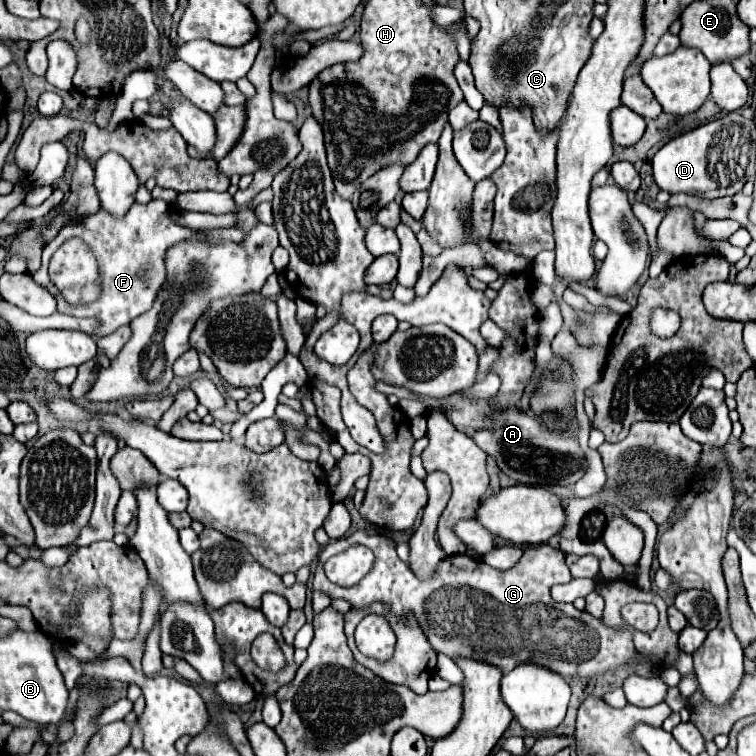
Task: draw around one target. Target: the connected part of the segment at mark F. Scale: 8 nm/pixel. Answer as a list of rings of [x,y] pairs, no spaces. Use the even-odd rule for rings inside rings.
[[[153,199],[147,205],[139,205],[135,203],[129,213],[121,219],[115,219],[113,215],[109,215],[107,211],[99,209],[95,215],[83,219],[81,223],[69,223],[65,225],[59,235],[49,241],[43,249],[43,265],[37,273],[33,273],[31,277],[47,287],[55,299],[57,299],[57,311],[65,313],[65,315],[75,315],[75,317],[95,317],[101,321],[99,329],[95,331],[97,337],[105,337],[109,333],[113,333],[115,329],[119,329],[121,325],[129,325],[135,317],[143,315],[145,311],[151,309],[157,291],[161,289],[163,281],[165,281],[165,251],[169,247],[173,247],[179,241],[187,241],[193,235],[197,235],[197,231],[193,229],[185,229],[177,223],[171,221],[171,207],[163,201],[163,199]],[[67,239],[81,239],[89,245],[89,249],[97,255],[97,269],[101,275],[101,295],[87,305],[81,307],[73,307],[71,303],[65,303],[63,295],[57,291],[57,287],[53,287],[49,275],[47,275],[47,265],[51,255],[67,241]]]

